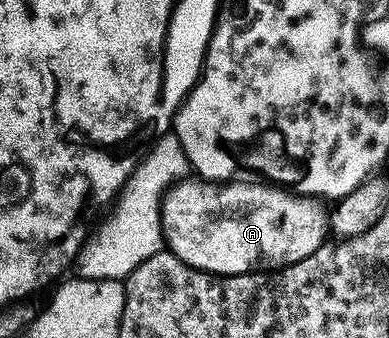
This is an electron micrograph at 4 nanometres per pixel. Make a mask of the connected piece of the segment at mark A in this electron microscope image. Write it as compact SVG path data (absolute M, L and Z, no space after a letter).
M184 180L181 182L176 182L174 186L171 187L170 190L167 191L166 194L163 196L163 236L165 239L165 246L168 251L172 254L176 254L182 262L185 264L189 264L193 268L197 268L198 270L208 270L210 274L250 274L252 272L270 272L273 270L279 269L280 266L288 266L289 264L297 264L297 260L305 260L305 256L309 256L313 252L317 252L320 246L324 245L325 237L328 235L328 228L327 228L327 220L328 215L325 213L323 214L323 210L316 201L310 200L308 197L300 196L294 192L288 192L286 189L280 188L278 185L275 184L268 184L266 181L263 180L255 180L259 182L239 182L240 180L231 180L228 181L226 184L218 184L216 182L209 182L206 180L194 180L195 182L191 182L192 180Z

